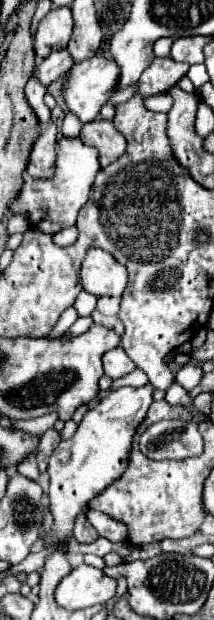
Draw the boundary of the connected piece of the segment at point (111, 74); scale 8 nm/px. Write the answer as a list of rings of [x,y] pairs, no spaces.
[[[94,55],[66,73],[64,99],[68,109],[84,123],[94,121],[100,107],[110,99],[118,85],[120,69],[112,59]]]

